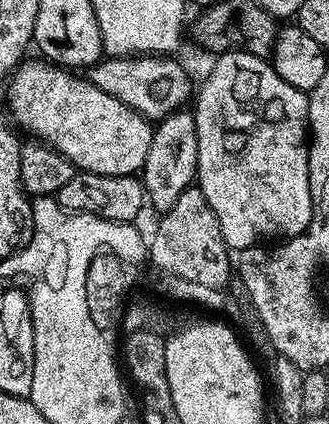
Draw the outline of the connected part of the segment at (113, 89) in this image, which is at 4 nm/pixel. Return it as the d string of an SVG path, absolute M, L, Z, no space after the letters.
M151 54L149 56L136 56L133 58L103 58L89 69L88 79L100 90L113 96L119 96L124 103L134 111L146 117L151 122L159 122L181 109L186 100L191 99L194 85L192 86L185 68L166 54Z

